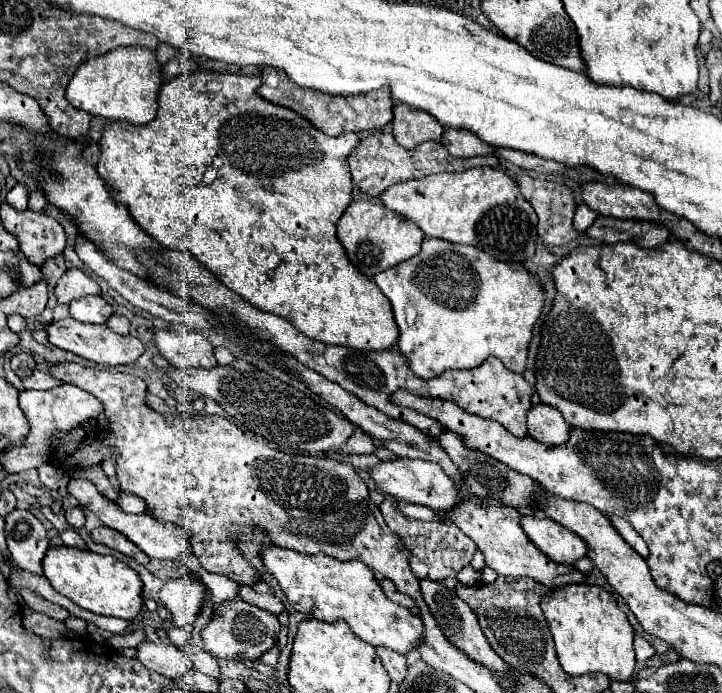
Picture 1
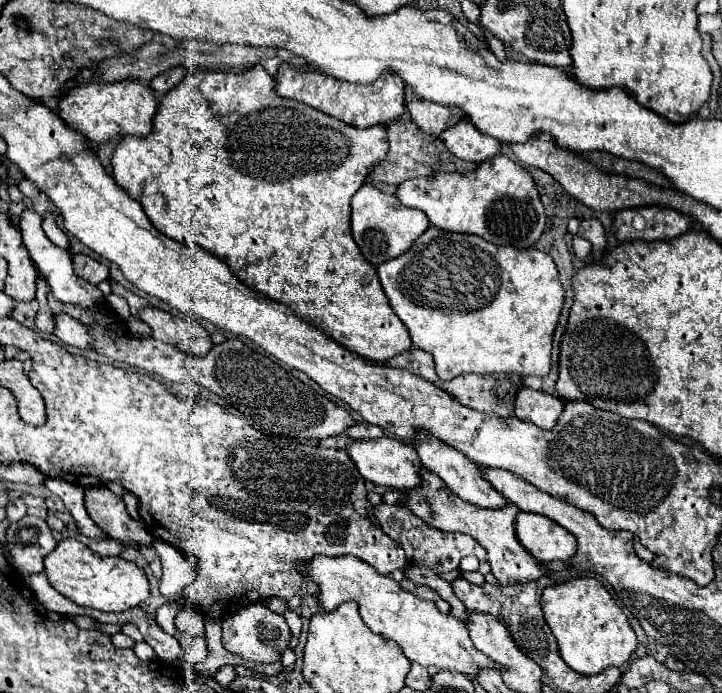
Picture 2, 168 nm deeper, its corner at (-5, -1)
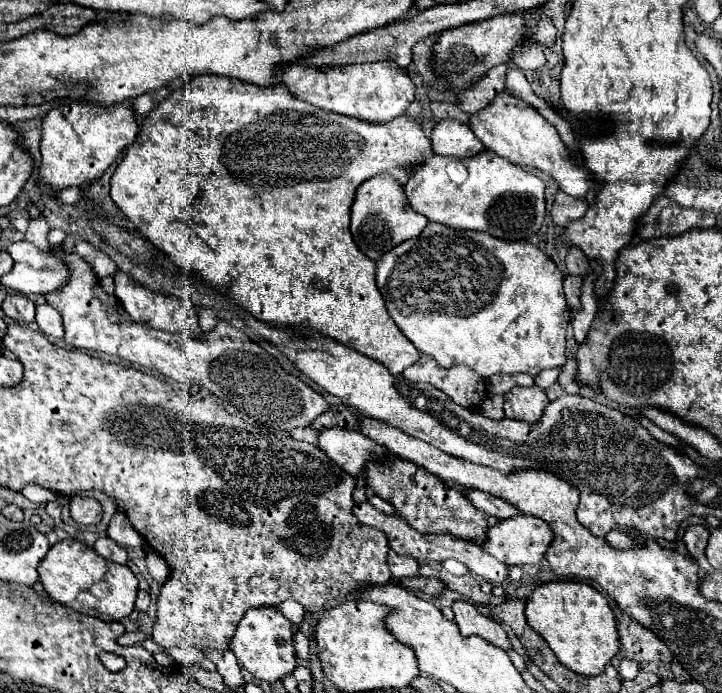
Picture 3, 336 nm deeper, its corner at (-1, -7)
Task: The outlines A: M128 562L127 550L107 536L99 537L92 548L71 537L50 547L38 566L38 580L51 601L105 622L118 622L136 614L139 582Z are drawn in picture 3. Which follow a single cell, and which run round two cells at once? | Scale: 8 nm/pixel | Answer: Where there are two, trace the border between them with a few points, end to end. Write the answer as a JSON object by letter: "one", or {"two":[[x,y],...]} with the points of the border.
{"A":{"two":[[92,547],[103,557],[117,563],[126,564]]}}

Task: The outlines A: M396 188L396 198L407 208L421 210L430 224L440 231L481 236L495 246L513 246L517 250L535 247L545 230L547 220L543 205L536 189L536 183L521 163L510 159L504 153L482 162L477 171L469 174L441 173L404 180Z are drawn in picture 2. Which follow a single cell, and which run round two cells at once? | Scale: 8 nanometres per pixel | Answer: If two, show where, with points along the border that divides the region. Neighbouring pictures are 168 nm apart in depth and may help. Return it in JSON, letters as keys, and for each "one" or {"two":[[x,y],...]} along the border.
{"A":"one"}

